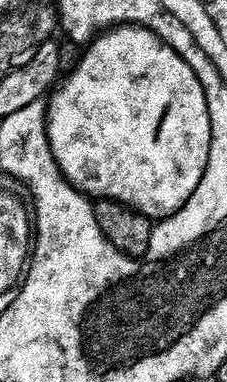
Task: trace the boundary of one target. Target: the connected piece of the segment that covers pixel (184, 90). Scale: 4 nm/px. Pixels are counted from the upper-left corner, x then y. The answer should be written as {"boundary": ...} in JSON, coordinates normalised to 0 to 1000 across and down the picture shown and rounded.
{"boundary":[[[524,60],[436,84],[357,131],[357,139],[361,152],[348,154],[344,173],[313,191],[304,183],[269,204],[264,220],[211,254],[203,351],[220,366],[220,393],[264,448],[330,495],[348,495],[401,521],[471,516],[586,547],[612,547],[639,568],[665,573],[749,568],[775,552],[793,552],[793,542],[811,542],[828,510],[846,510],[846,500],[863,500],[863,479],[881,479],[925,406],[925,291],[907,267],[907,241],[881,207],[855,194],[850,175],[753,118],[687,94],[665,76],[639,76],[630,65]]]}

